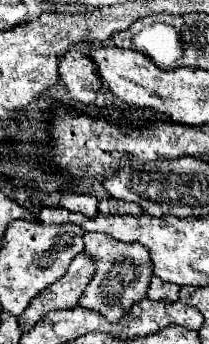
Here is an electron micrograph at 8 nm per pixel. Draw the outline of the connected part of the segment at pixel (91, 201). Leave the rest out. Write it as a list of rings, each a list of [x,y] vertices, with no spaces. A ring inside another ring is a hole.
[[[64,192],[60,198],[60,206],[70,212],[80,212],[86,216],[98,214],[98,200],[90,194],[76,194],[76,192]]]

